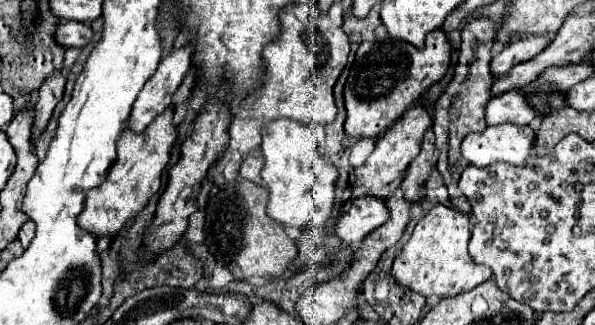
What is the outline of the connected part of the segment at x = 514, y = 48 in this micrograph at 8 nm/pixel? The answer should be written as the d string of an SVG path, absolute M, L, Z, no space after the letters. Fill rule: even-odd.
M526 36L520 40L510 42L508 46L504 46L494 58L492 58L492 72L494 78L500 78L504 74L508 74L508 70L516 64L522 64L530 58L534 58L536 54L540 54L546 46L550 44L548 36Z

